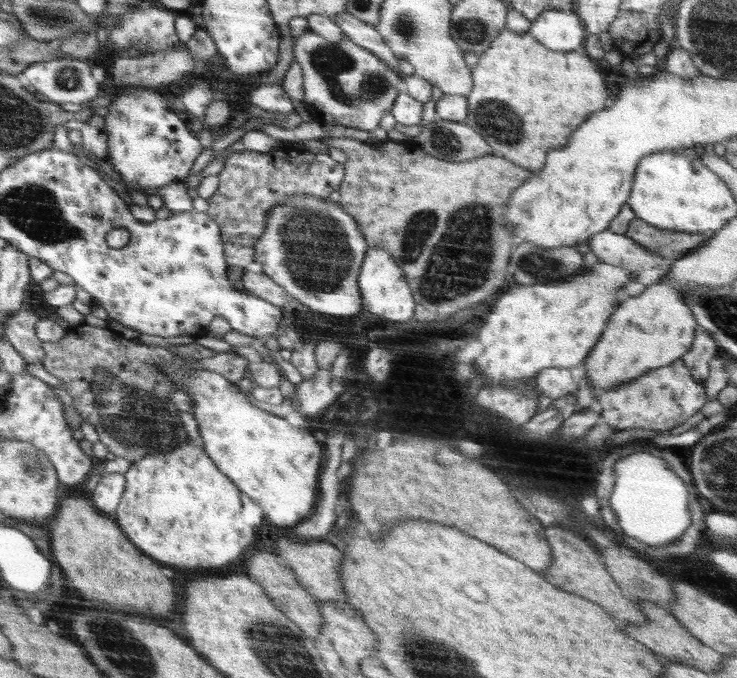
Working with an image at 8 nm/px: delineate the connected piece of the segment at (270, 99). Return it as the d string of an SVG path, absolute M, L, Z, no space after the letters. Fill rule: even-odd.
M265 80L251 92L250 104L278 114L290 114L295 110L292 99L287 96L280 84Z

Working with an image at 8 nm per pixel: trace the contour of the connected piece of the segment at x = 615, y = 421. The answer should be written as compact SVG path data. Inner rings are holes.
M682 358L668 366L648 370L636 380L630 380L606 393L600 393L596 398L602 407L600 421L617 431L632 428L644 428L654 432L670 431L694 416L707 403L702 384L696 384Z

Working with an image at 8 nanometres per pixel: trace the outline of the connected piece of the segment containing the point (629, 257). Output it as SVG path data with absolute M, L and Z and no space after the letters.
M609 228L592 234L587 243L601 262L628 270L634 282L647 287L664 280L674 261L651 253L625 234L612 232Z

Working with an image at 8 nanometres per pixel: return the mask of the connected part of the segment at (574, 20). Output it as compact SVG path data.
M575 9L570 11L546 10L527 31L537 42L553 52L584 53L586 32Z

